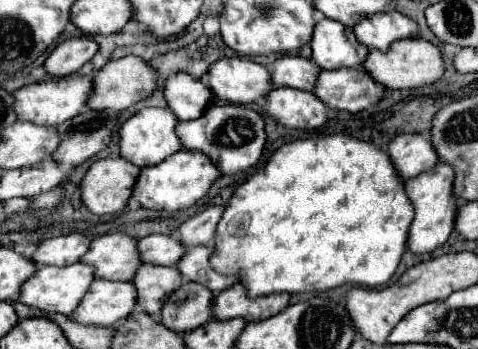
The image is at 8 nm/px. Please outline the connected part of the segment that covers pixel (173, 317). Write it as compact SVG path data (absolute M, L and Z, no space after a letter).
M183 281L179 289L175 289L161 307L161 323L175 333L187 333L195 327L201 327L209 319L213 293L207 287L199 287L199 283Z

